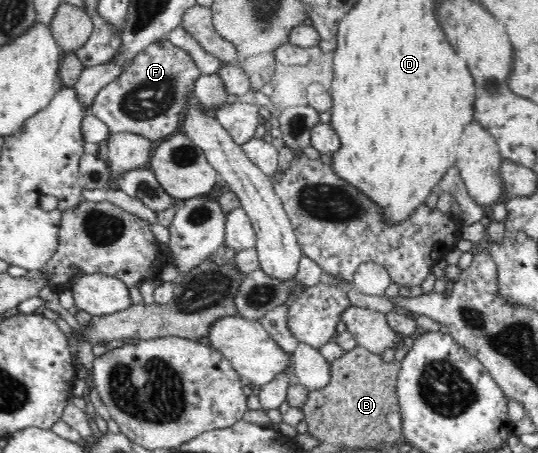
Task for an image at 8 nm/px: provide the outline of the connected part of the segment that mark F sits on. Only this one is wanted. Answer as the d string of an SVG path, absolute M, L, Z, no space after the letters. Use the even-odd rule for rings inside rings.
M167 38L162 46L151 45L143 49L135 60L123 69L123 73L110 84L107 84L89 106L90 112L102 123L108 126L112 134L133 133L143 136L152 142L164 141L179 130L182 124L182 110L184 110L184 94L194 93L194 84L202 71L193 62L192 56L186 50L173 46Z

